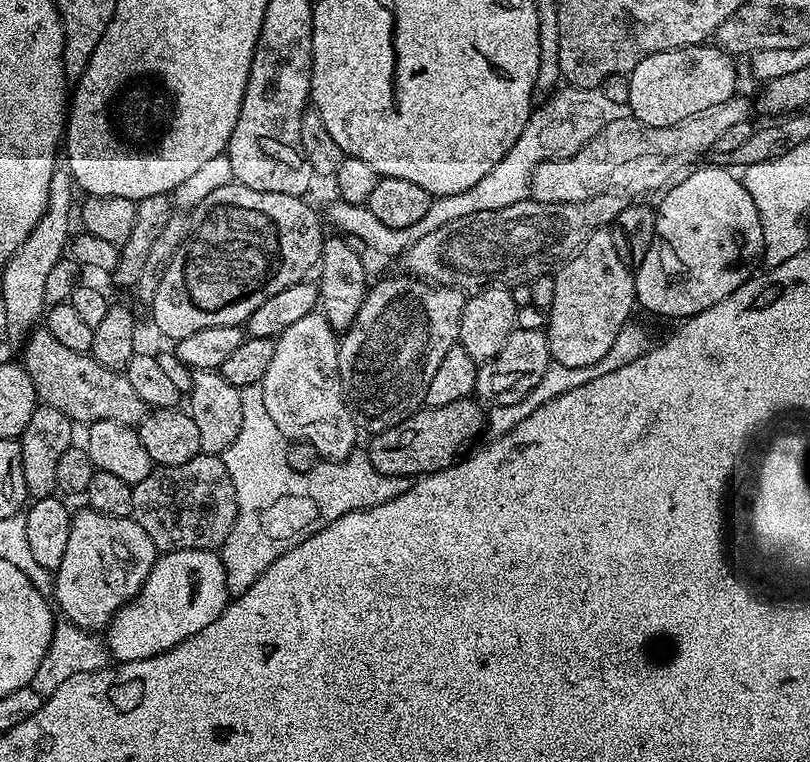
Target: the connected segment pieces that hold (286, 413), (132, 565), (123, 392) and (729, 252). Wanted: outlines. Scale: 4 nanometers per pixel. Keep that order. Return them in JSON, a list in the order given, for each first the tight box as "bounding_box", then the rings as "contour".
[{"bounding_box":[262,310,358,462],"contour":[[[317,310],[306,314],[306,318],[302,318],[301,321],[294,322],[294,326],[290,326],[290,330],[275,337],[275,341],[274,362],[270,362],[262,381],[262,399],[266,401],[266,414],[274,418],[274,426],[278,426],[280,433],[289,441],[301,440],[314,446],[317,457],[328,462],[346,459],[357,447],[358,425],[352,419],[352,413],[344,401],[344,391],[340,385],[338,366],[340,345],[337,333],[328,324],[323,311]]]},{"bounding_box":[54,506,158,630],"contour":[[[87,506],[81,508],[81,512],[77,511],[72,517],[66,554],[62,554],[62,562],[54,570],[54,604],[59,611],[60,608],[64,611],[63,619],[67,623],[85,630],[104,630],[117,610],[140,593],[158,553],[154,542],[150,542],[150,534],[131,516],[111,516]]]},{"bounding_box":[22,326,149,426],"contour":[[[46,326],[29,331],[23,341],[22,363],[30,382],[34,382],[36,398],[40,404],[62,410],[77,425],[87,426],[94,422],[122,422],[139,426],[149,414],[149,404],[130,386],[123,371],[102,366],[87,352],[75,352],[62,346]]]},{"bounding_box":[634,167,764,318],"contour":[[[697,167],[695,170],[689,171],[683,178],[677,179],[663,193],[665,196],[661,198],[660,204],[658,203],[658,207],[656,208],[656,233],[654,234],[654,242],[650,246],[650,250],[646,250],[646,258],[634,272],[637,305],[641,309],[644,307],[646,311],[653,312],[656,316],[680,316],[679,318],[687,318],[696,316],[699,312],[711,310],[714,302],[727,301],[728,296],[734,294],[734,290],[738,290],[738,286],[742,286],[744,281],[749,279],[750,273],[753,271],[753,269],[751,270],[752,263],[755,260],[757,263],[761,259],[764,251],[762,222],[758,222],[758,209],[754,206],[754,198],[750,198],[750,194],[746,194],[746,186],[744,185],[743,179],[739,175],[731,176],[724,168],[699,168]]]}]

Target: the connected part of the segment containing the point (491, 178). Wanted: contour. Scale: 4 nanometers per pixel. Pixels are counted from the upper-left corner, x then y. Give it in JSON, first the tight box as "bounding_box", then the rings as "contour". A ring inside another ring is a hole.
{"bounding_box":[328,86,630,257],"contour":[[[564,86],[561,92],[556,92],[544,105],[533,107],[532,117],[526,122],[518,142],[510,146],[510,150],[470,190],[462,190],[462,194],[450,194],[449,196],[435,197],[426,210],[426,215],[414,222],[414,226],[385,226],[370,210],[363,204],[351,204],[345,200],[336,198],[328,208],[328,216],[332,219],[333,229],[339,230],[345,237],[353,241],[361,240],[372,252],[380,256],[403,257],[410,246],[426,238],[426,234],[438,230],[438,226],[446,226],[458,218],[466,218],[466,214],[478,214],[482,210],[502,210],[502,206],[510,206],[514,202],[522,202],[529,199],[528,187],[532,181],[532,175],[536,165],[544,160],[557,160],[558,158],[570,158],[586,146],[598,133],[610,122],[615,120],[629,119],[630,113],[627,104],[613,102],[602,94],[599,88],[574,88]],[[341,228],[341,229],[340,229]],[[353,236],[353,237],[352,237]],[[356,239],[356,240],[355,240]]]}

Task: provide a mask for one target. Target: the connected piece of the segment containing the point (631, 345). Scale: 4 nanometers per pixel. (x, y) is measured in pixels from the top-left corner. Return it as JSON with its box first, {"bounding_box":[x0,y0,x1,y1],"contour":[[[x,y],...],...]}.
{"bounding_box":[487,322,654,438],"contour":[[[629,322],[622,326],[622,330],[618,330],[618,338],[614,342],[614,346],[610,346],[610,350],[606,350],[606,354],[598,362],[594,362],[594,366],[575,368],[574,366],[562,366],[555,362],[549,364],[546,374],[542,374],[542,382],[538,382],[538,386],[534,390],[530,390],[530,394],[526,394],[526,398],[522,398],[522,402],[514,402],[510,406],[501,408],[492,406],[487,409],[487,435],[495,438],[514,430],[514,426],[518,426],[518,422],[530,418],[530,414],[534,414],[534,410],[538,410],[538,406],[558,398],[558,394],[568,394],[578,386],[586,386],[586,382],[590,382],[602,374],[610,374],[622,366],[630,366],[630,362],[634,362],[634,358],[642,358],[642,354],[646,354],[653,344],[654,340],[648,337],[648,332],[642,325]]]}

